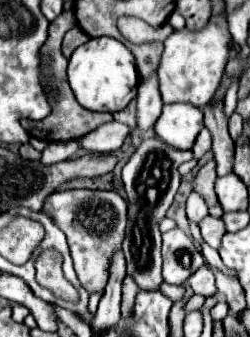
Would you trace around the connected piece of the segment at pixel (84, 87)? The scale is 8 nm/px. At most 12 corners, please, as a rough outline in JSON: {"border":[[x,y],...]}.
{"border":[[116,38],[74,50],[68,80],[92,112],[120,112],[138,94],[132,52]]}

